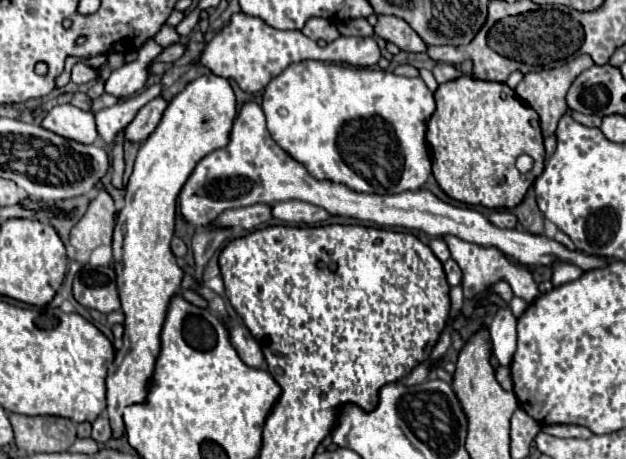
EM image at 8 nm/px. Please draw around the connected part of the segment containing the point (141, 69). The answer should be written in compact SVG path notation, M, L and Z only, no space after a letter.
M147 40L139 48L139 56L135 62L123 64L109 76L109 80L105 84L105 92L119 96L119 98L127 98L127 96L133 96L139 90L143 90L143 86L147 84L147 80L151 76L153 60L161 54L161 50L163 48L155 40Z

